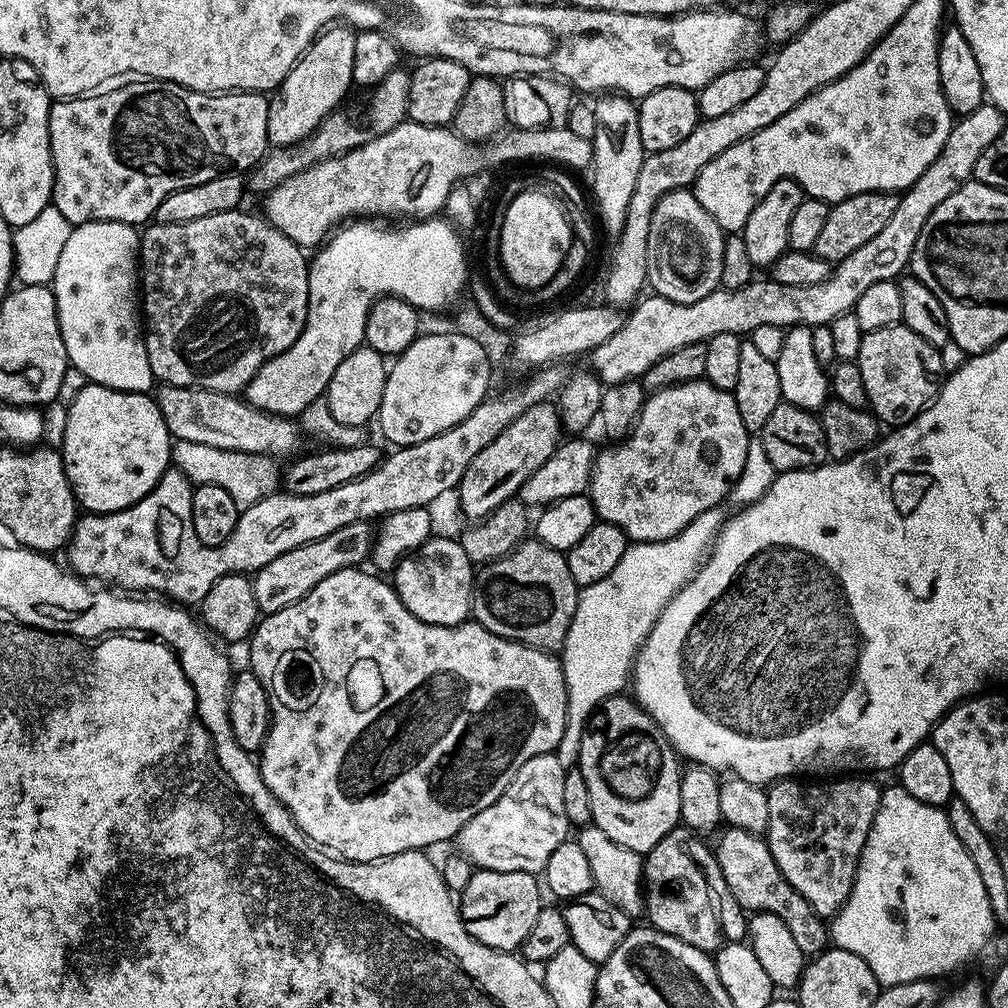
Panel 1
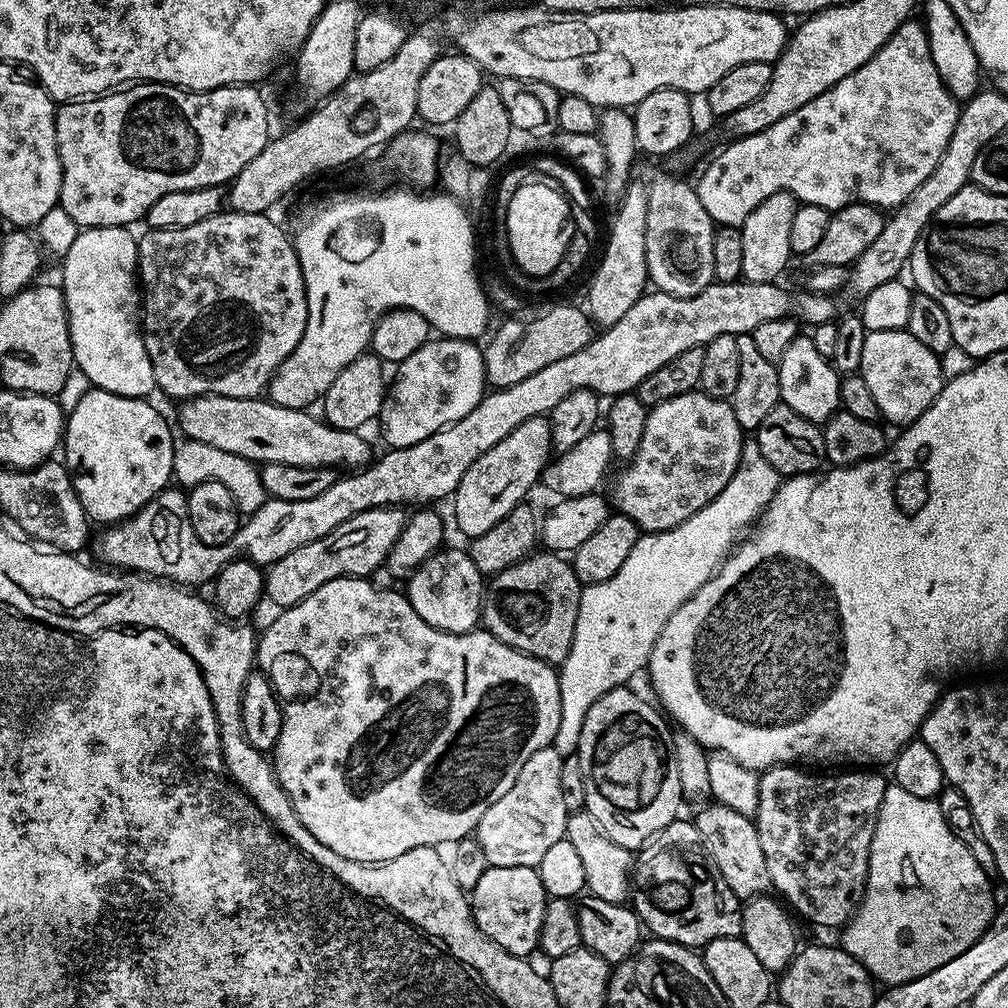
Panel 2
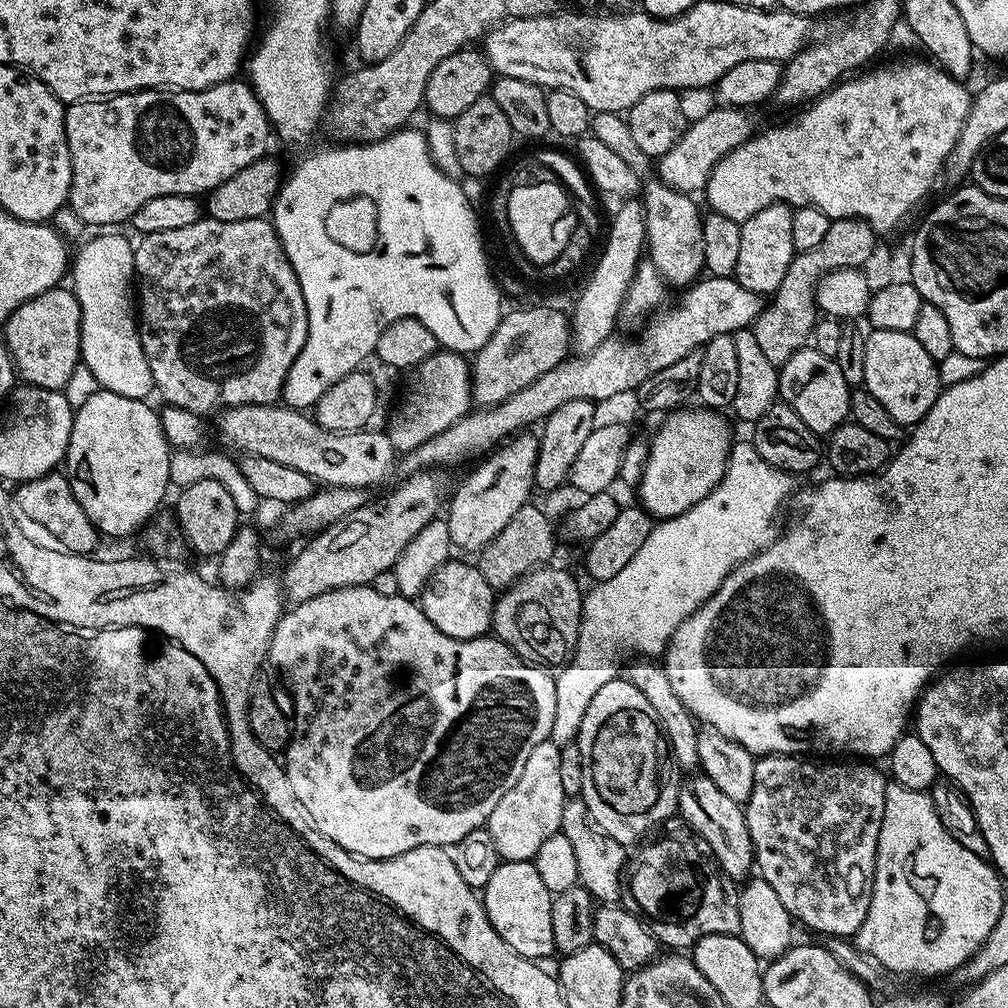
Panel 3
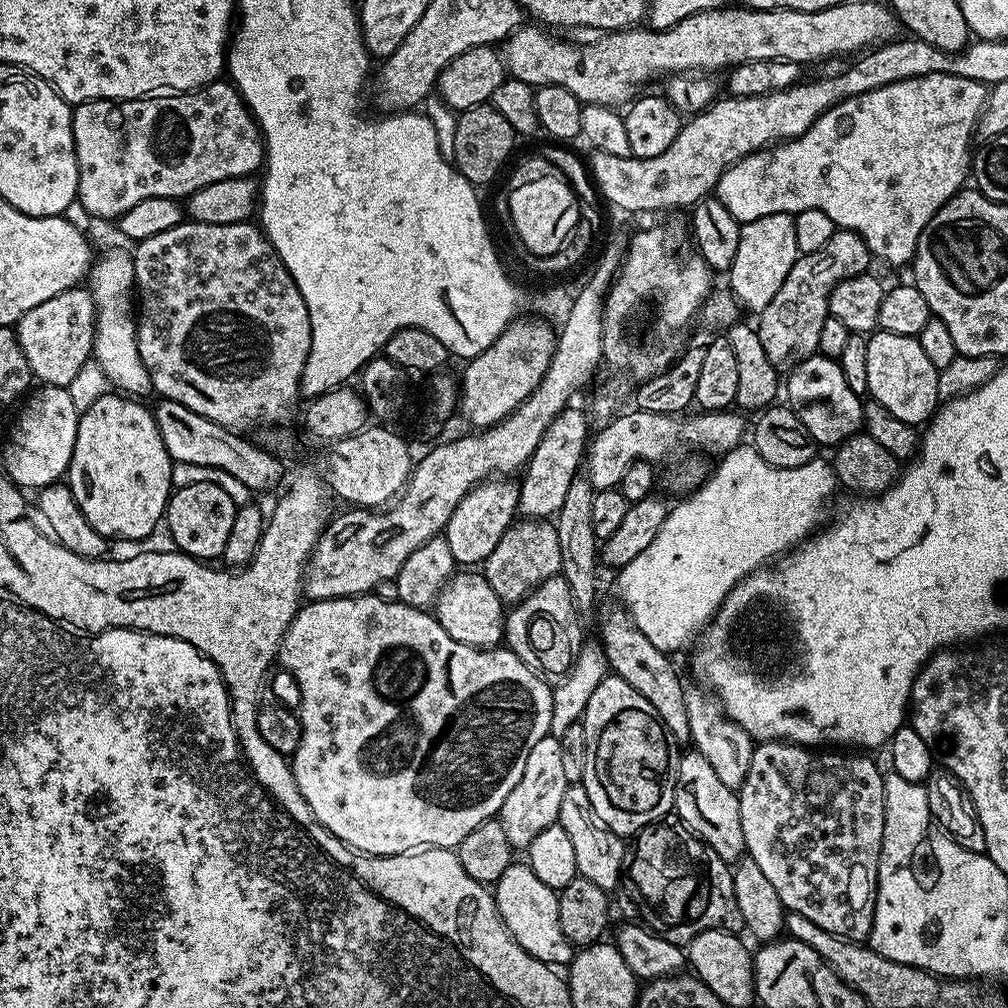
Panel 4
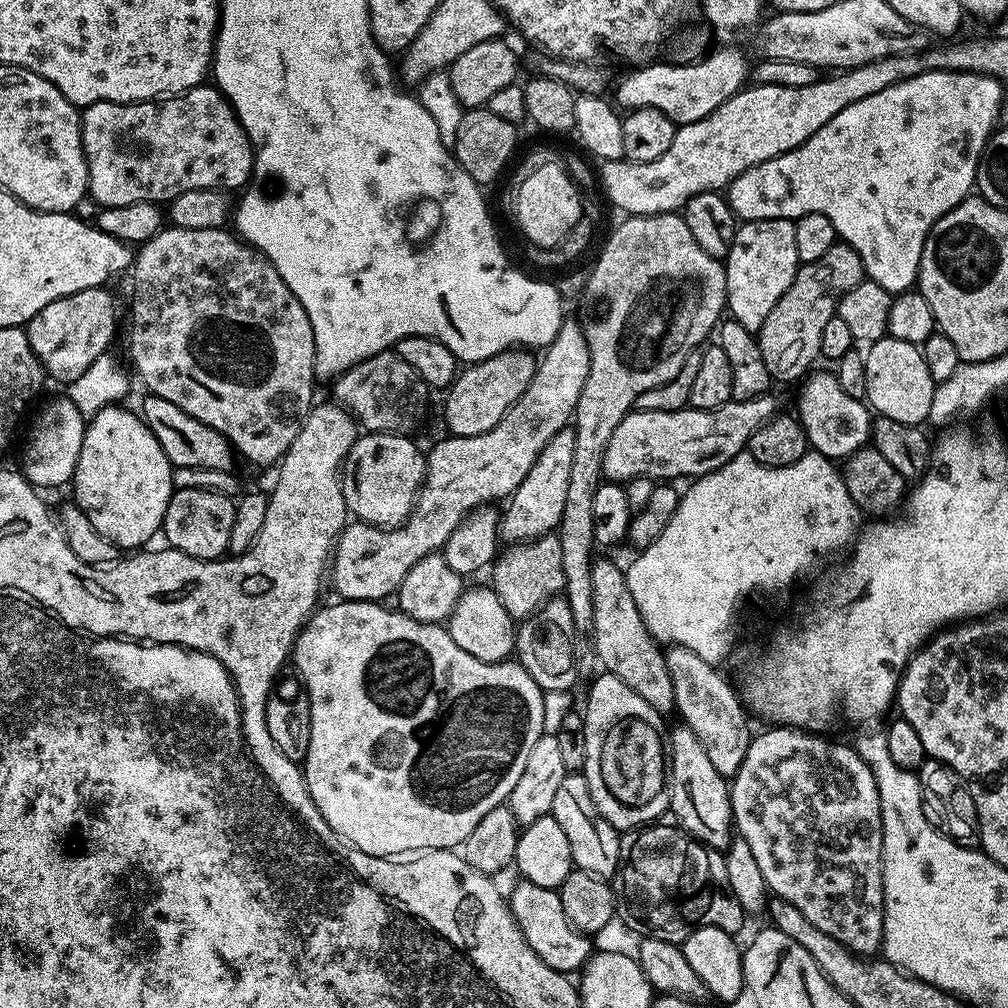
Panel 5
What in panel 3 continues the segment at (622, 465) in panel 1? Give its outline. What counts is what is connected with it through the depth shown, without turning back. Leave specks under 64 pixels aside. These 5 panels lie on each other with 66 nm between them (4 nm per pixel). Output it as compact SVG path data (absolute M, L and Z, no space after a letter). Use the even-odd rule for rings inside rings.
M685 406L663 417L656 437L648 444L646 470L638 485L639 503L657 521L686 514L710 490L722 482L728 469L728 455L734 443L732 428L719 411L703 406Z

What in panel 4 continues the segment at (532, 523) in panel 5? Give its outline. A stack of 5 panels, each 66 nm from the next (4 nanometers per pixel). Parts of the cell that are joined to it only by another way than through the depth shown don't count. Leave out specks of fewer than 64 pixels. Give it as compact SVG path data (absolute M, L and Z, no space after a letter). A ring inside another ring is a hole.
M576 406L565 408L558 418L550 424L546 434L542 434L542 442L534 450L527 464L522 469L524 481L519 481L519 511L528 518L552 518L562 506L566 498L566 490L570 490L570 482L581 471L586 460L590 443L588 420L576 409Z

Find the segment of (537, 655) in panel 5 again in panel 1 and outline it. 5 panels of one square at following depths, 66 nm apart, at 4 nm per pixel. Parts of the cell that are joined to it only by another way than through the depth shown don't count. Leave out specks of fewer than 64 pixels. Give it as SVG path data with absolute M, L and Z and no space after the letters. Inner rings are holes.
M528 538L502 558L490 561L475 573L472 616L475 623L507 640L516 640L519 644L528 644L532 648L560 650L563 649L570 622L574 618L577 595L574 578L570 578L567 555L546 546L538 539Z

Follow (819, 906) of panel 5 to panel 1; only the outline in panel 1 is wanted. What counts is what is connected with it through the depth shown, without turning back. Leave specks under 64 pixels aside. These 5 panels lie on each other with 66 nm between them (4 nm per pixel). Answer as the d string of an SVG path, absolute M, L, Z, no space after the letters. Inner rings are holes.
M804 778L777 780L767 789L770 822L766 839L770 854L774 854L774 862L778 862L778 870L810 902L810 906L819 916L831 918L840 911L847 902L848 895L855 884L856 871L862 850L866 846L866 838L870 834L870 826L874 822L874 814L878 814L881 785L876 785L872 778L828 778L825 784L807 784Z

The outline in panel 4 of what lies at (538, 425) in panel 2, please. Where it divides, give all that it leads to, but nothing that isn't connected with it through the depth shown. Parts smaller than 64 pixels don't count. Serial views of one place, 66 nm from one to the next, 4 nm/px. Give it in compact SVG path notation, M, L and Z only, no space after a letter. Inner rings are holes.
M489 478L483 484L471 488L464 495L462 502L450 514L450 522L442 535L450 542L450 550L454 550L454 558L460 566L480 566L498 546L498 538L506 534L506 530L517 519L520 506L520 490L508 478Z

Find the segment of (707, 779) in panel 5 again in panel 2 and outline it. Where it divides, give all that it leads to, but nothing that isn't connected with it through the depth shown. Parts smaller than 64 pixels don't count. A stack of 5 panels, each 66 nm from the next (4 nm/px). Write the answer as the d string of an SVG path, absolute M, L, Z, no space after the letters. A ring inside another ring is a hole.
M715 802L705 803L701 808L704 809L694 816L700 843L718 866L722 878L726 878L726 886L730 886L741 902L765 895L773 887L772 878L767 869L766 854L762 854L762 842L758 842L758 830L753 817L743 816L738 814L738 810L730 810L730 806Z

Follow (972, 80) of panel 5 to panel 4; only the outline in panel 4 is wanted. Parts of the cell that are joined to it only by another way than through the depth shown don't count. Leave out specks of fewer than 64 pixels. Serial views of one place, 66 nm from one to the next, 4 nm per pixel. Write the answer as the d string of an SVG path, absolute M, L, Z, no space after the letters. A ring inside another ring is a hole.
M926 74L920 78L906 78L902 82L894 82L888 86L882 86L878 90L870 90L862 94L861 96L854 96L852 98L846 98L842 103L836 104L830 110L826 110L826 114L822 114L814 121L810 126L810 130L806 130L800 136L797 136L795 140L787 142L780 142L775 145L771 150L761 150L759 152L751 152L749 156L744 156L736 164L731 164L729 168L722 174L722 178L717 182L714 189L715 199L722 202L722 206L726 206L726 210L730 210L730 214L734 214L734 218L739 220L741 224L749 224L754 222L758 218L763 216L769 216L770 214L778 214L779 212L787 212L789 214L795 214L802 210L822 210L822 214L826 214L826 218L830 218L835 222L837 229L846 232L856 232L862 238L862 242L866 244L868 249L871 250L873 257L877 261L885 260L888 264L904 264L904 266L911 265L913 256L916 255L916 243L918 238L922 234L922 230L930 222L930 218L934 218L934 214L938 214L938 210L942 207L946 201L952 197L955 192L961 191L965 187L964 179L967 181L970 176L970 165L974 155L974 133L976 131L976 121L980 118L980 112L984 108L984 102L986 99L985 85L974 82L973 80L967 80L966 78L958 78L957 76L947 76L946 74Z

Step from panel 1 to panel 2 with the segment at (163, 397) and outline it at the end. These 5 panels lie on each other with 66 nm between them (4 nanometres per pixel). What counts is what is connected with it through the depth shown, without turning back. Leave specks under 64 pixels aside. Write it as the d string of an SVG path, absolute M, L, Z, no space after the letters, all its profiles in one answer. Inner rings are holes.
M189 396L179 405L180 413L176 420L185 437L197 440L207 446L226 450L229 454L238 454L257 465L282 462L286 466L318 466L319 468L334 468L337 470L360 470L373 463L372 448L360 437L359 431L350 428L333 428L319 415L311 416L311 411L302 408L287 408L273 404L267 398L226 398L225 396Z

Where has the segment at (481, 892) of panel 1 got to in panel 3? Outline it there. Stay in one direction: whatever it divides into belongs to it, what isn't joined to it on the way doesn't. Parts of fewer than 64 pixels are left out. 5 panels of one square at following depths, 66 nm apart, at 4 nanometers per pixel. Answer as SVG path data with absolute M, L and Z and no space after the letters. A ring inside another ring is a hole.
M531 860L501 862L498 870L494 870L490 882L486 882L486 886L482 890L484 909L490 918L490 926L494 926L494 930L498 930L502 942L506 942L506 946L510 946L510 950L522 954L528 960L537 962L543 961L543 956L553 955L556 952L554 925L550 922L553 895L554 893L546 886L546 882L542 882L535 863Z

